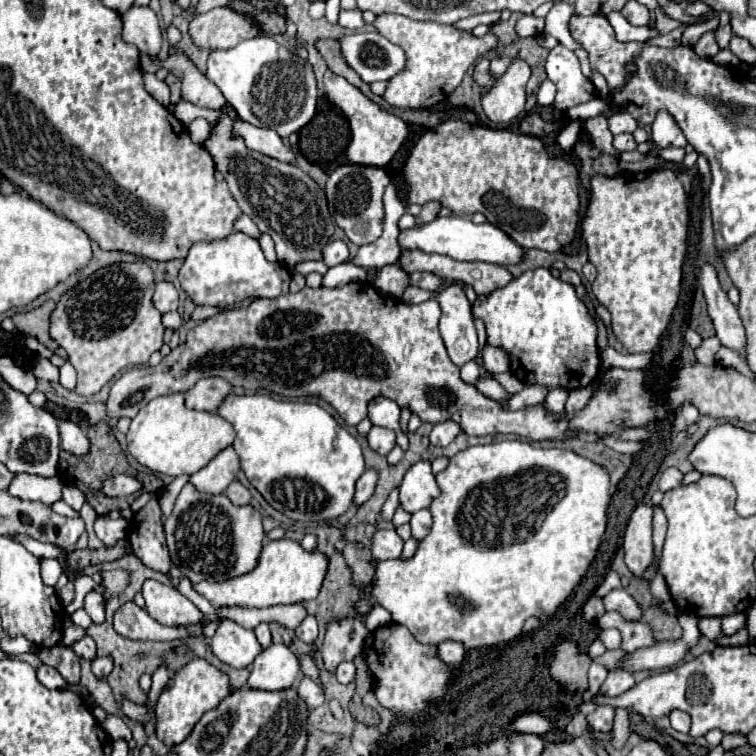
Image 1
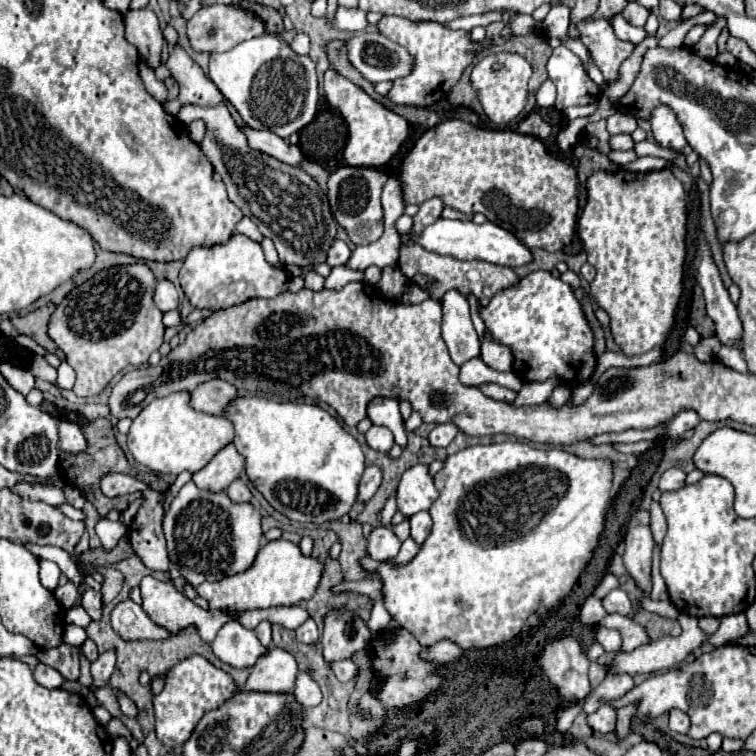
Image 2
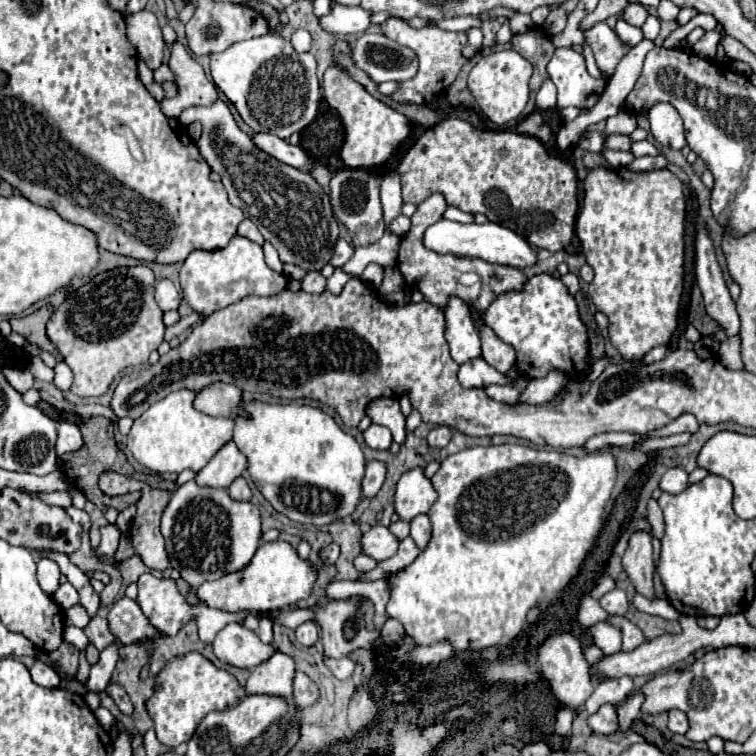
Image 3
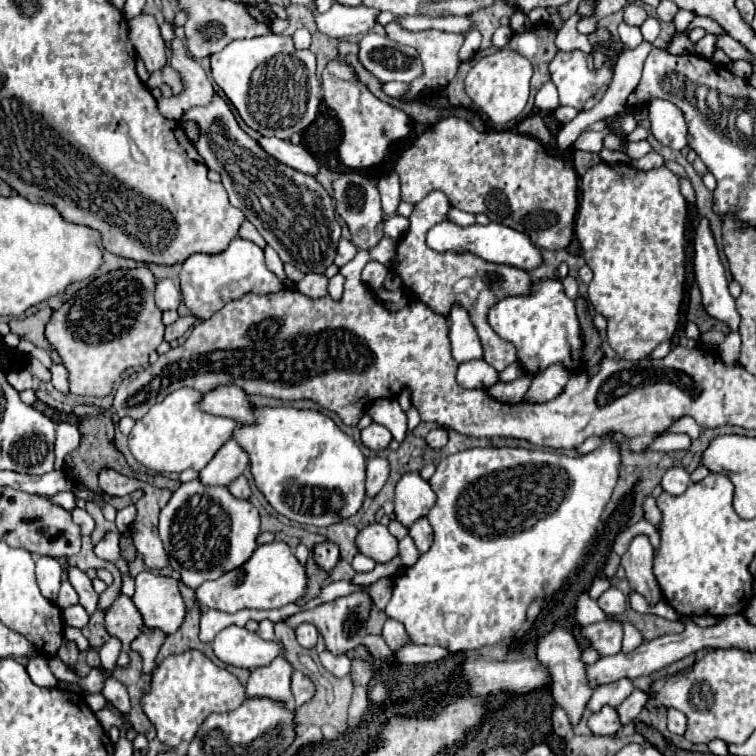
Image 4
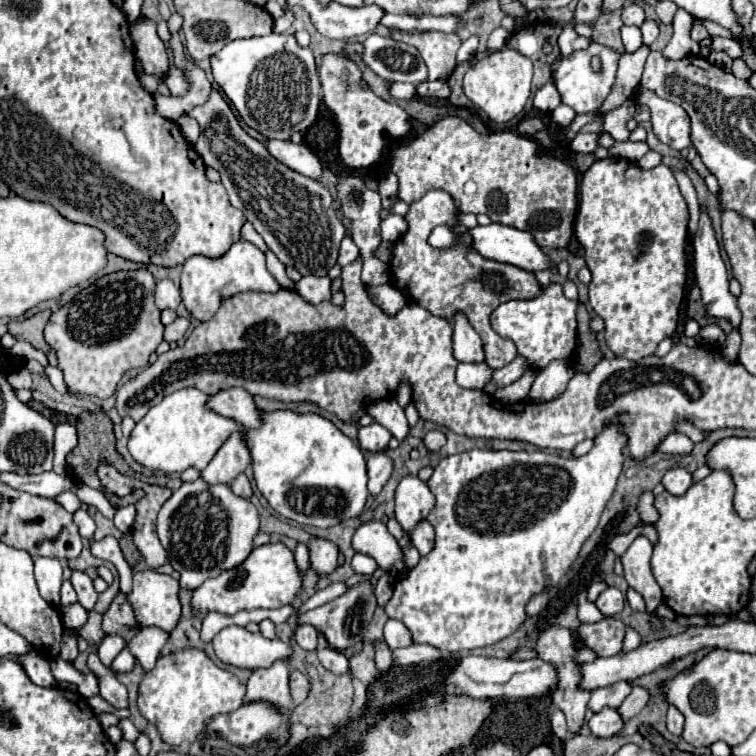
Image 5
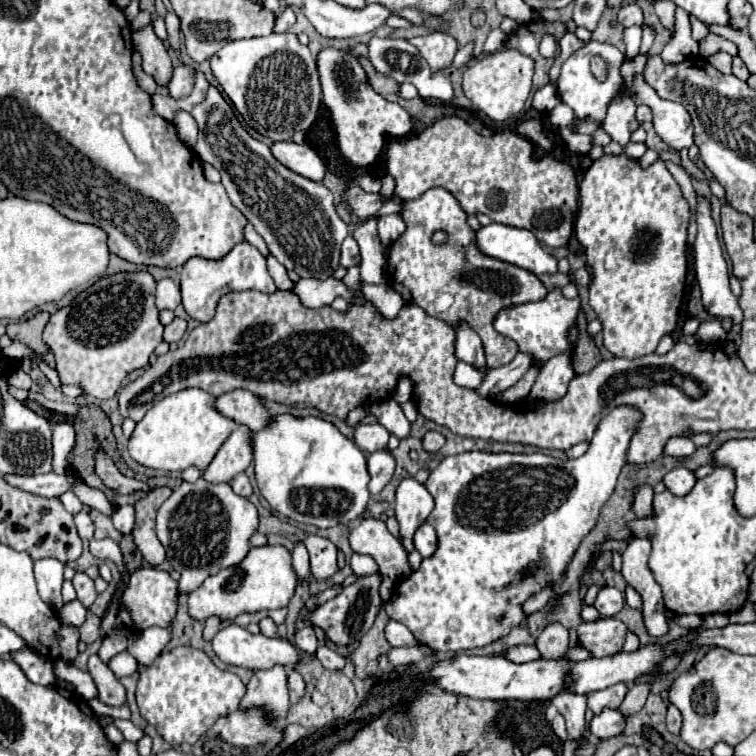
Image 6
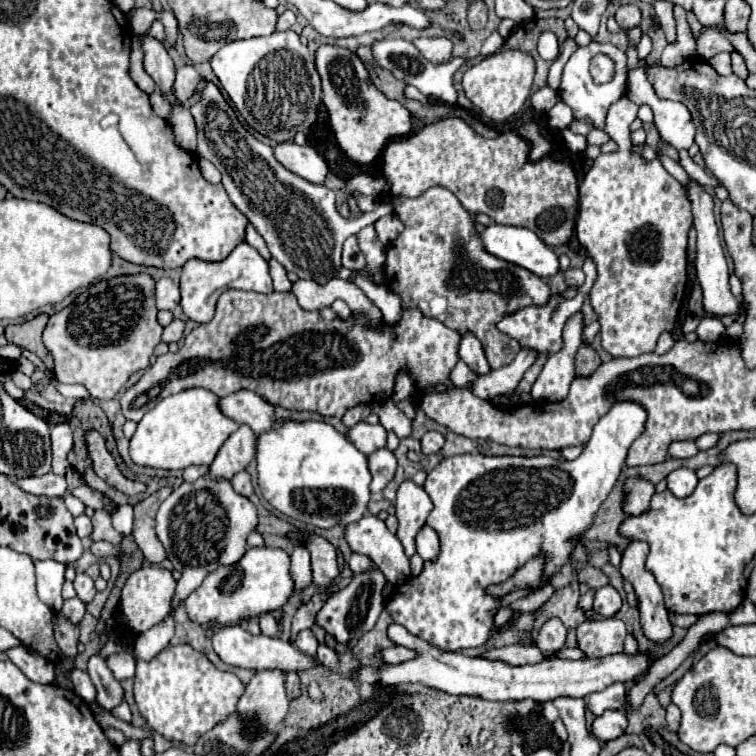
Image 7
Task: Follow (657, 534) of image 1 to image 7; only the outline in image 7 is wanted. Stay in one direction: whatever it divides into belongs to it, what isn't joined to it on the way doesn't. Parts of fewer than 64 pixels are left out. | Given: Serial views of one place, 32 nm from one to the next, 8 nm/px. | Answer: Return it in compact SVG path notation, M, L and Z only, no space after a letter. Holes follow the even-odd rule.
M630 476L624 480L622 494L624 494L622 510L626 514L642 514L650 506L650 498L654 494L654 484L642 476Z

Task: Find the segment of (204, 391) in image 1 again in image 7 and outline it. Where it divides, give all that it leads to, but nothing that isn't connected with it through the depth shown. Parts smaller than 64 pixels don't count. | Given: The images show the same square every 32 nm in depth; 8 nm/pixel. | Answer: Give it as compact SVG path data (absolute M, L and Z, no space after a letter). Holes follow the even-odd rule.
M238 390L220 398L220 410L238 424L248 424L256 436L272 430L276 422L274 406L252 390Z

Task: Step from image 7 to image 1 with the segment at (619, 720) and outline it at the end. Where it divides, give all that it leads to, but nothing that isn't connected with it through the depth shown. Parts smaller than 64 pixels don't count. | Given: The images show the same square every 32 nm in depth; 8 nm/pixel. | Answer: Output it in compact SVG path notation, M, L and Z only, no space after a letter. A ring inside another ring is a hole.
M598 706L592 714L588 714L588 724L594 732L608 734L614 726L614 708L612 706Z

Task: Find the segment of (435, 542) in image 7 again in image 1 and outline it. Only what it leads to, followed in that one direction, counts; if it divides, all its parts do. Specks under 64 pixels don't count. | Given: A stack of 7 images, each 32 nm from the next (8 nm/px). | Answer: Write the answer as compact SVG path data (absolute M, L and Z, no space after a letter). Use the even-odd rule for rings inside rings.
M418 510L412 514L410 518L410 526L412 526L412 538L416 538L418 542L424 540L424 536L430 532L432 528L432 514L428 510Z

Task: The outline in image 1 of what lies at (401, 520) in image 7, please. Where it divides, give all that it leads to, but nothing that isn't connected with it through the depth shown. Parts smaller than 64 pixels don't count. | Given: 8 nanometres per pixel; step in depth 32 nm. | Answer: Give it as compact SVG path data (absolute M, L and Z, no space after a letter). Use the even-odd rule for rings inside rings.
M430 462L414 464L402 478L400 506L408 514L414 514L420 508L428 508L436 496L440 496L440 490L436 486Z

